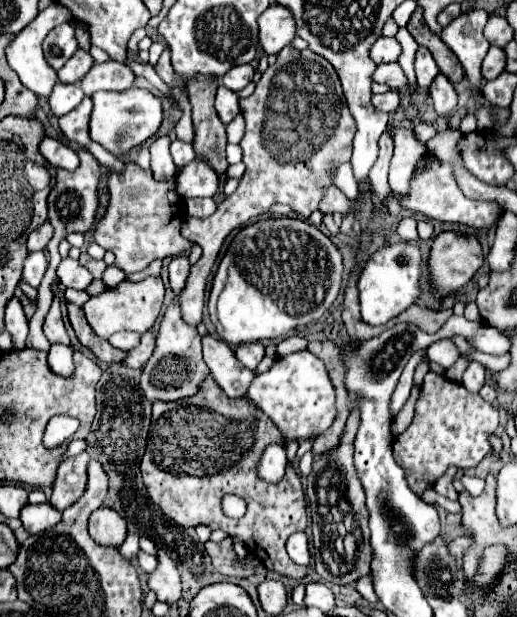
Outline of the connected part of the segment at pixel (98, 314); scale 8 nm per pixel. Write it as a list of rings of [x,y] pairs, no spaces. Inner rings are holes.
[[[160,276],[156,278],[146,278],[142,282],[120,282],[116,288],[108,288],[106,292],[92,296],[82,308],[86,312],[88,324],[100,338],[110,338],[112,334],[120,330],[132,330],[138,334],[144,334],[146,330],[152,328],[154,320],[160,314],[164,300],[164,282]]]

